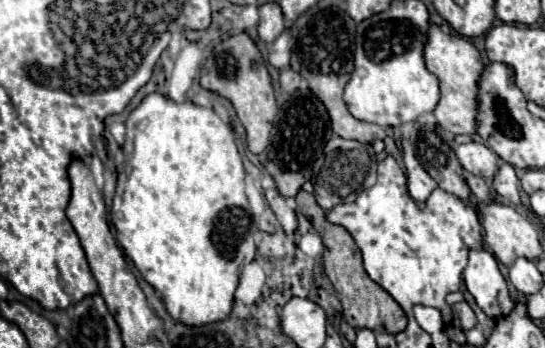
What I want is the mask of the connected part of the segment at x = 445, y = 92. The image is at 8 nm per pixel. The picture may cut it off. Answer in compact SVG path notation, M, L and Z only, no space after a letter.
M431 25L427 31L427 47L425 47L425 63L427 69L437 75L441 85L441 99L435 109L435 117L439 125L451 133L465 133L475 135L477 133L477 115L479 115L479 75L483 73L485 65L481 61L479 51L471 45L469 39L447 35L437 25Z

